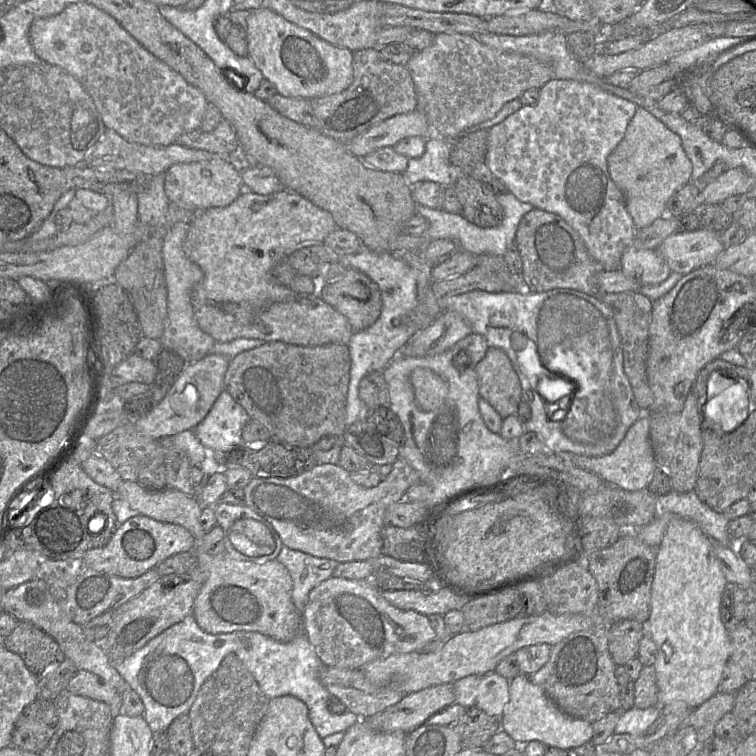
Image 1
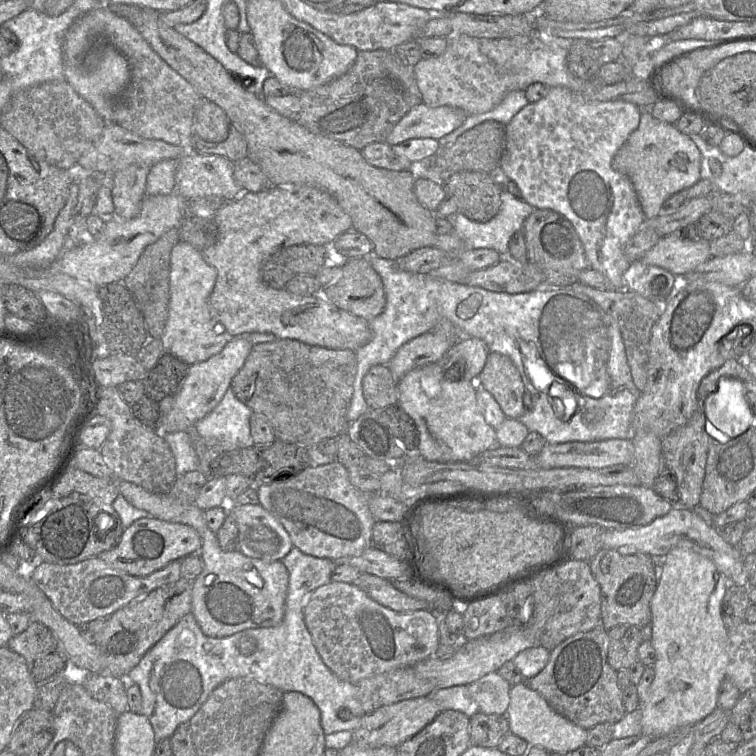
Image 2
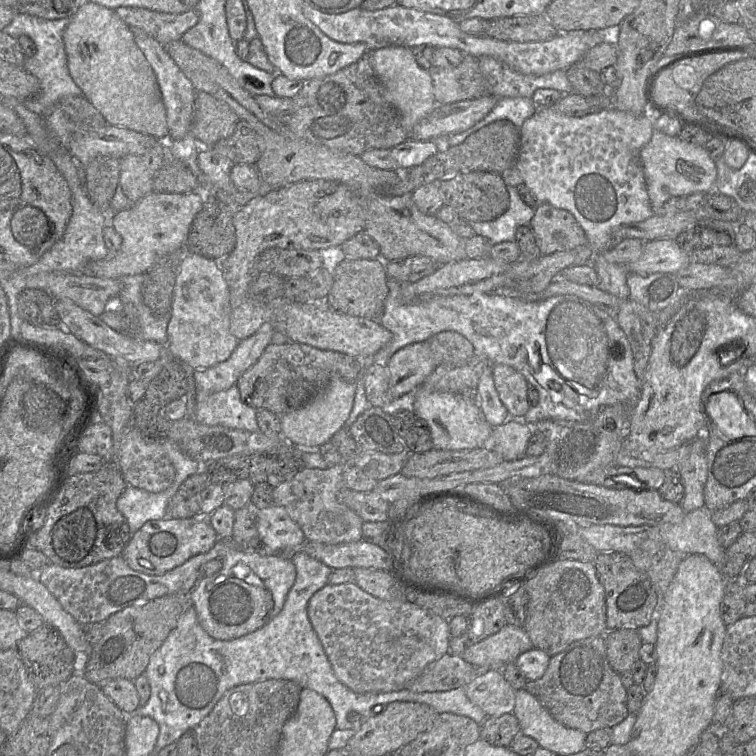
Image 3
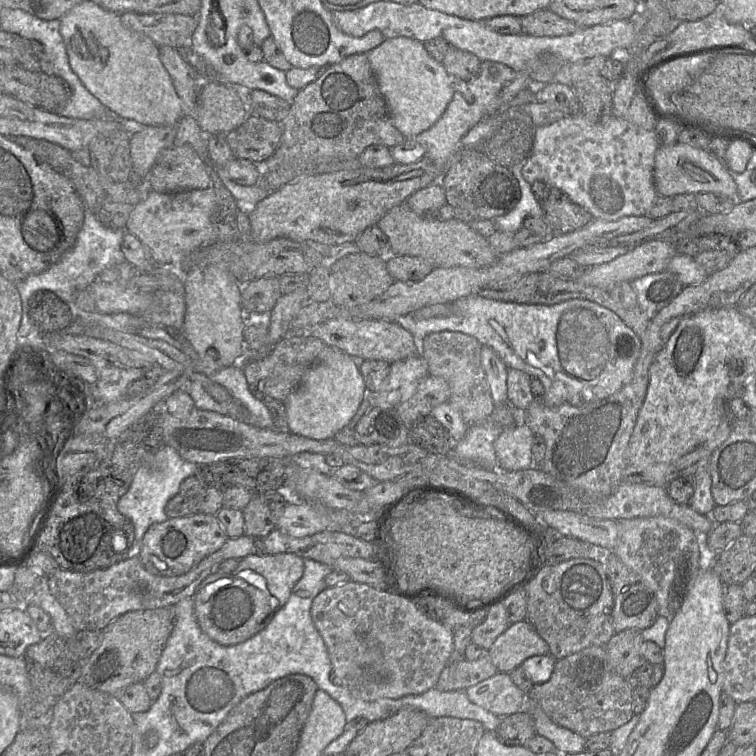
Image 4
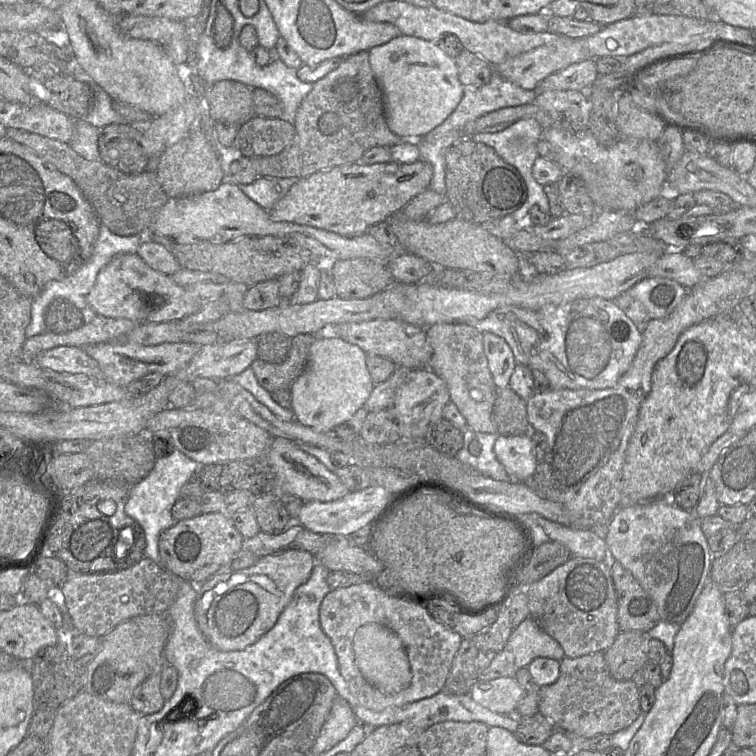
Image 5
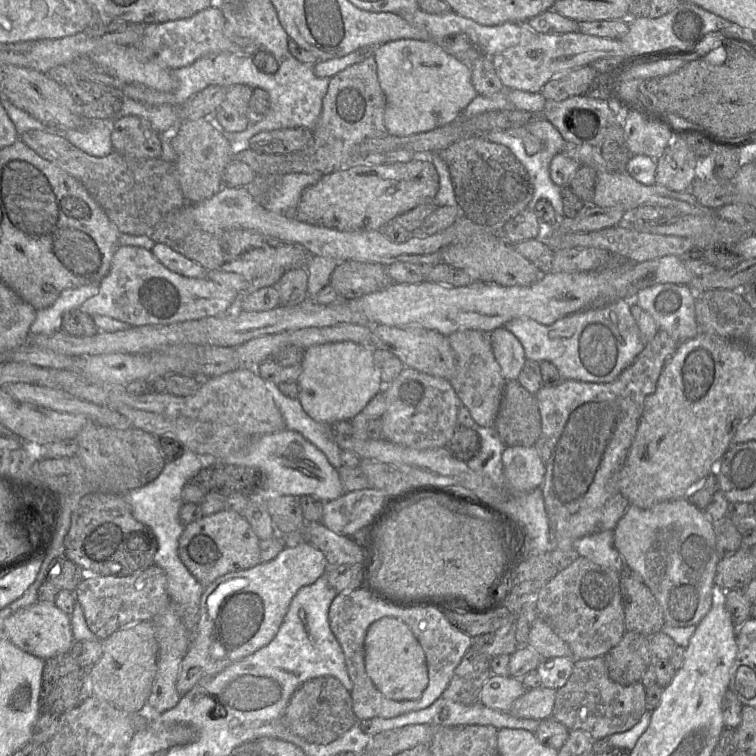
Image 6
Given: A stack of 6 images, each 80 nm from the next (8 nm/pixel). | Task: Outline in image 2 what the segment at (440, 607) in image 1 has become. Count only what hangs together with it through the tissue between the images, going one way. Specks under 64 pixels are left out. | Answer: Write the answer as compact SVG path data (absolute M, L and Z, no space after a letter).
M362 573L354 585L363 590L372 600L397 612L429 610L428 605L396 589L392 582L368 573Z

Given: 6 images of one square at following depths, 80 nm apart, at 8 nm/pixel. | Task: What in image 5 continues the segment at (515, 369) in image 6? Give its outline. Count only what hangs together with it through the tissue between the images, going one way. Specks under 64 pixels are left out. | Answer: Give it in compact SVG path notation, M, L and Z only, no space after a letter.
M489 332L483 334L483 347L493 381L498 390L503 390L517 366L513 352L503 338Z

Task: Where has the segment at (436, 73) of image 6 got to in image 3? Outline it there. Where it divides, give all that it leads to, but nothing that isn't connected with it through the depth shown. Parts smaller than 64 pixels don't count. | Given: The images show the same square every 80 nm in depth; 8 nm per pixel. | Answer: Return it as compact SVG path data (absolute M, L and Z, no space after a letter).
M400 45L370 50L369 61L382 85L384 98L399 111L401 125L409 133L437 105L428 69L417 63L411 48Z

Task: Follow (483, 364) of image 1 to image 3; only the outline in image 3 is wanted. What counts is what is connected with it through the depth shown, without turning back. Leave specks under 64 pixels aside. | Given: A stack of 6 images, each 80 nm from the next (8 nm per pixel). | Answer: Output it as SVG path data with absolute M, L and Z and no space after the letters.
M492 364L491 367L495 388L510 418L522 419L530 409L527 380L511 366Z

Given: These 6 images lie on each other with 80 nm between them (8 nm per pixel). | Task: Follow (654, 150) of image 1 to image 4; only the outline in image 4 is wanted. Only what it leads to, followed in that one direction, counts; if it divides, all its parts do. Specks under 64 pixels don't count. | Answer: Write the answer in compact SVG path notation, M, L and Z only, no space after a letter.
M681 142L659 146L655 154L653 179L658 195L664 197L716 192L736 199L738 192L737 184L723 160L714 157L706 149Z

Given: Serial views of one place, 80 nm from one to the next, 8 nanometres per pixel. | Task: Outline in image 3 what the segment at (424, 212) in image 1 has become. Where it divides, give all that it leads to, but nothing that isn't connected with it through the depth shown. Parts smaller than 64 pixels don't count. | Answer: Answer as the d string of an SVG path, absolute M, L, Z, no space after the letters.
M507 185L509 206L497 218L489 221L467 222L476 235L486 238L492 245L515 240L515 233L519 226L529 224L535 210L524 203L517 190L517 186Z

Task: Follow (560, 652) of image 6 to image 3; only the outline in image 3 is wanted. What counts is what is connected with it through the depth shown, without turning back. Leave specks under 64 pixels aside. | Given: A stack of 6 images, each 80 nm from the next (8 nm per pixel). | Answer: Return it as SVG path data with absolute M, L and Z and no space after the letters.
M507 624L497 633L469 646L461 657L478 669L502 670L532 648L522 626Z

